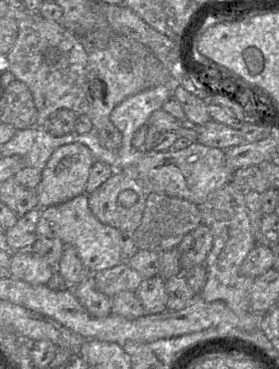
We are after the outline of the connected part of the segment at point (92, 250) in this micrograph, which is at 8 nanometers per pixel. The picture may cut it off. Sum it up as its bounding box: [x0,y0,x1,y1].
[36,194,121,273]

